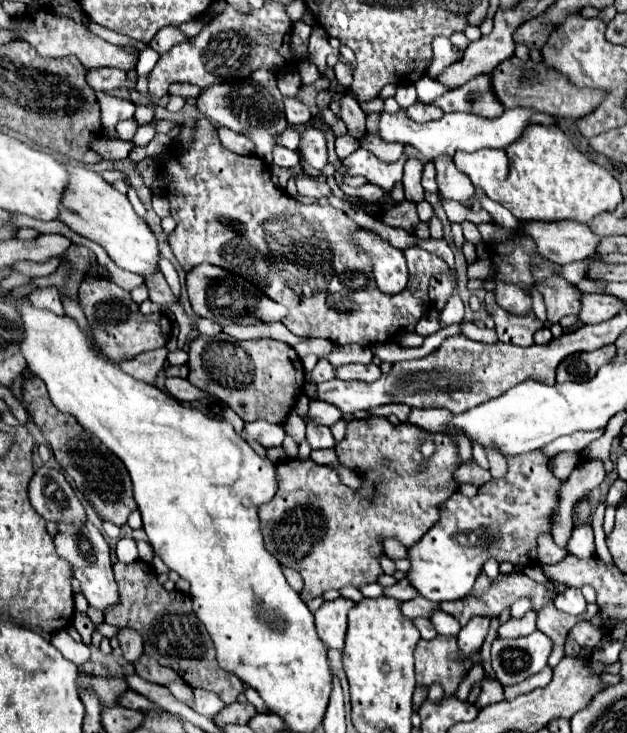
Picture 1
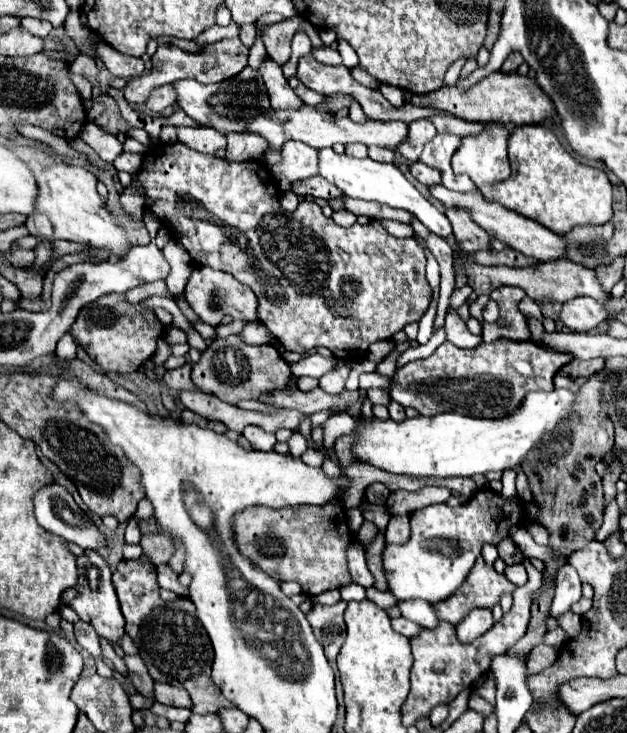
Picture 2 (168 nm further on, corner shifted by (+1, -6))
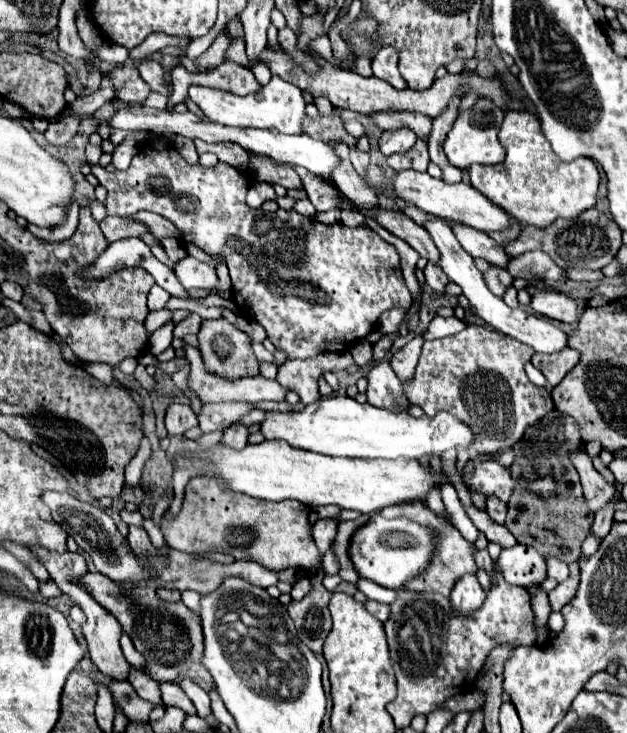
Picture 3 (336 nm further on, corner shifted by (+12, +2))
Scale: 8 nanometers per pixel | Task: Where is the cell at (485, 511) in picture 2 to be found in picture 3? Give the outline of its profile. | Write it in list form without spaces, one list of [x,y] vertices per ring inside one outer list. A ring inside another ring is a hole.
[[[376,514],[370,516],[366,524],[356,528],[356,532],[350,538],[348,556],[362,578],[368,578],[384,588],[400,590],[402,584],[406,584],[412,576],[418,576],[422,568],[428,566],[434,548],[434,538],[436,536],[428,528],[412,520],[404,520],[404,518],[386,520],[380,514]]]

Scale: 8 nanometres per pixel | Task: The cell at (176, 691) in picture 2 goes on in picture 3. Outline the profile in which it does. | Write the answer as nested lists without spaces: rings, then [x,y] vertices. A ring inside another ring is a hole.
[[[162,682],[160,684],[160,690],[162,690],[162,700],[164,700],[164,706],[176,706],[180,710],[184,710],[186,714],[196,714],[196,708],[192,704],[192,700],[188,696],[184,696],[184,692],[172,684],[172,682]]]

